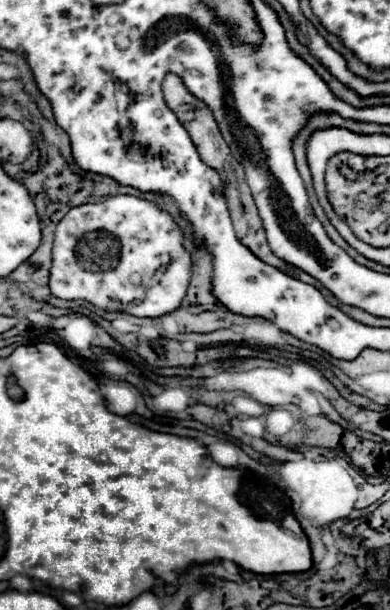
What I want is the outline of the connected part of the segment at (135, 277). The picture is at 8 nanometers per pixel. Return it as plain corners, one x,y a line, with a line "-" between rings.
117,195
117,197
107,197
101,203
85,203
79,207
73,207
57,225
55,229
55,243
53,243
53,267
51,267
51,279
49,279
49,289
55,297
59,299
83,299
89,301
91,305
105,309
105,311
123,311
135,317
163,317
179,307
183,297
187,295
189,281
191,281
191,253
183,245
183,231
179,225
173,221
173,217
163,211
155,201
147,201
141,197
131,197
131,195

